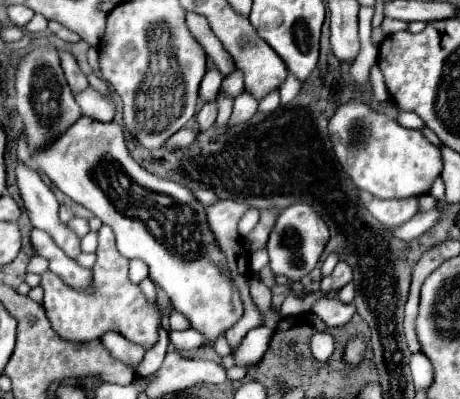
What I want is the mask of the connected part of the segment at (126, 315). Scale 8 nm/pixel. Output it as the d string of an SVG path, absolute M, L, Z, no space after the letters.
M102 226L98 230L96 266L92 268L92 272L94 272L96 294L72 290L50 270L42 274L42 282L40 282L44 288L42 306L46 310L48 320L52 322L52 328L62 338L76 342L88 342L100 338L106 330L116 330L134 344L140 344L144 350L150 350L158 340L158 329L164 311L159 304L146 302L140 288L128 280L128 260L118 254L112 228L108 226Z

